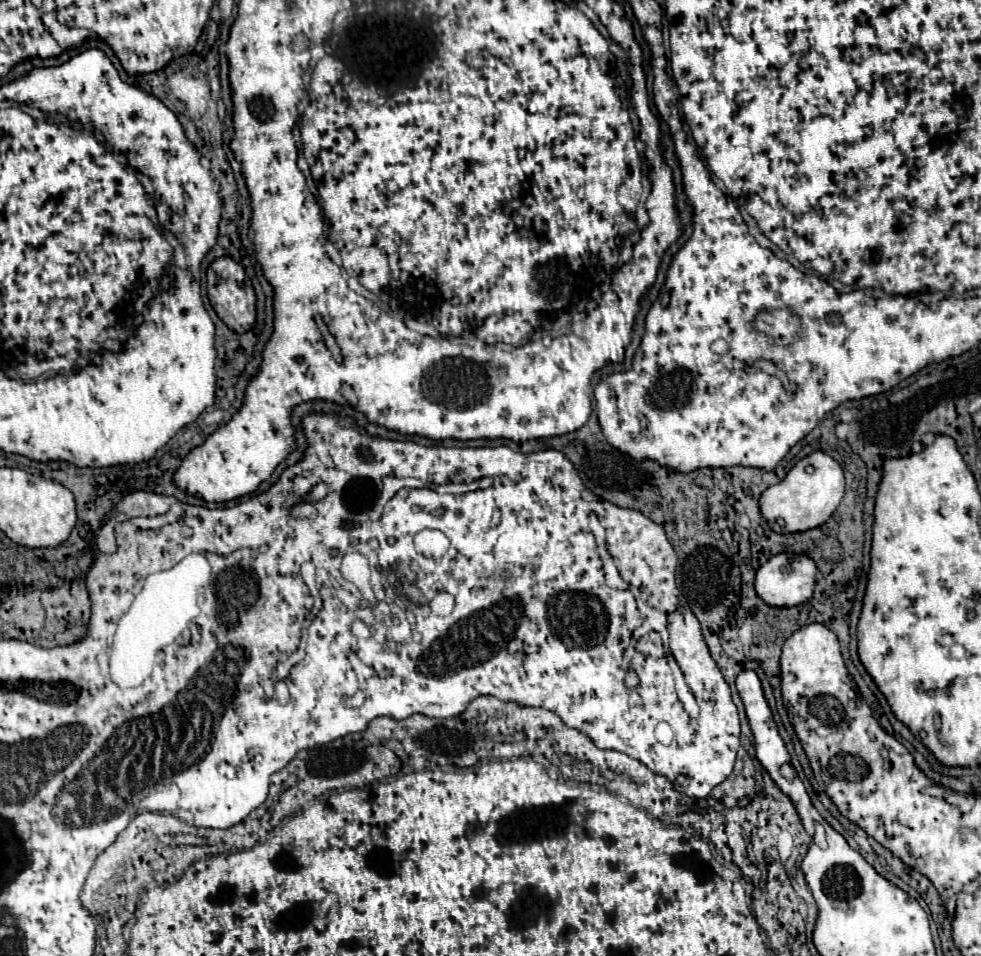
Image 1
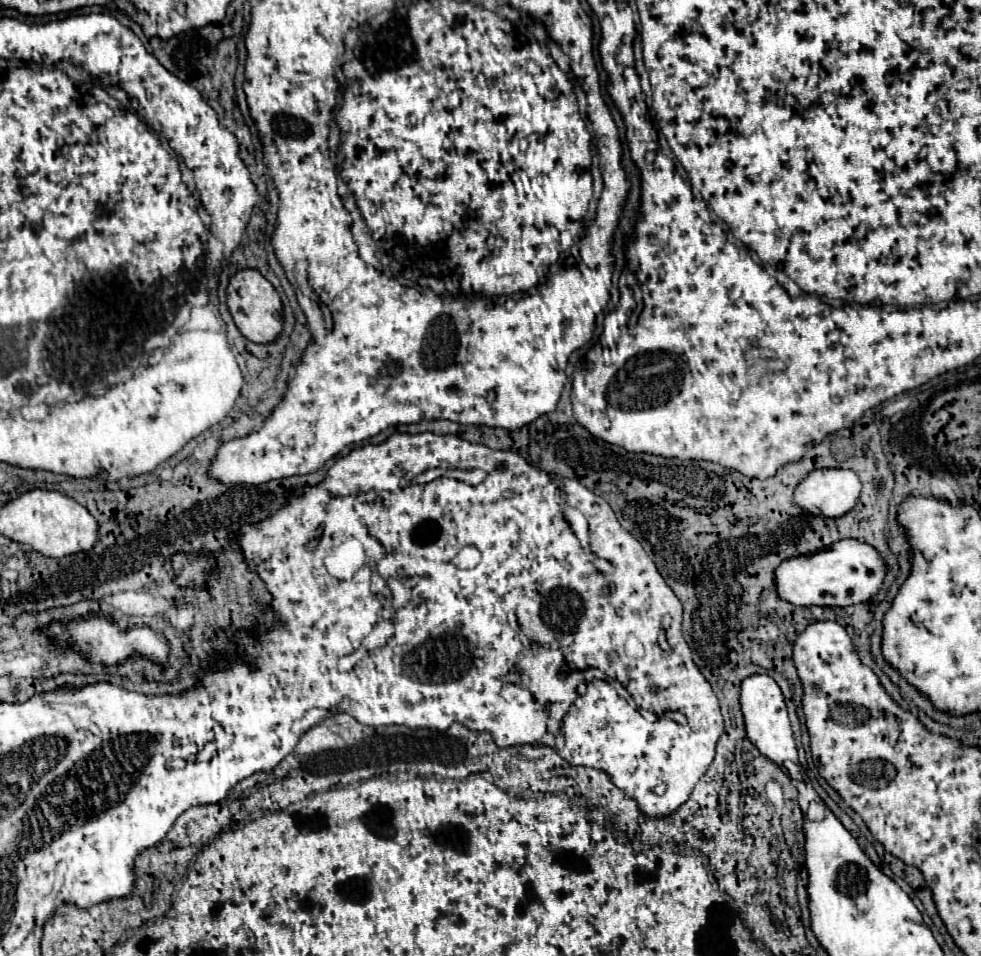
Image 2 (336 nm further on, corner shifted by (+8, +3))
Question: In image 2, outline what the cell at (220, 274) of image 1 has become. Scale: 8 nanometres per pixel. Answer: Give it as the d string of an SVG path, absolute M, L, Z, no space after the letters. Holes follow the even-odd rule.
M241 269L227 285L227 307L237 329L253 343L269 343L281 333L281 299L273 285L255 269Z

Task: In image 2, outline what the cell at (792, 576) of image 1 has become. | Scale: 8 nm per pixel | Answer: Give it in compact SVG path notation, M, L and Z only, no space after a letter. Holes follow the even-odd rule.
M843 539L829 549L781 561L781 565L775 569L775 587L777 595L793 605L847 607L871 599L879 591L885 571L887 569L881 555L871 545Z

